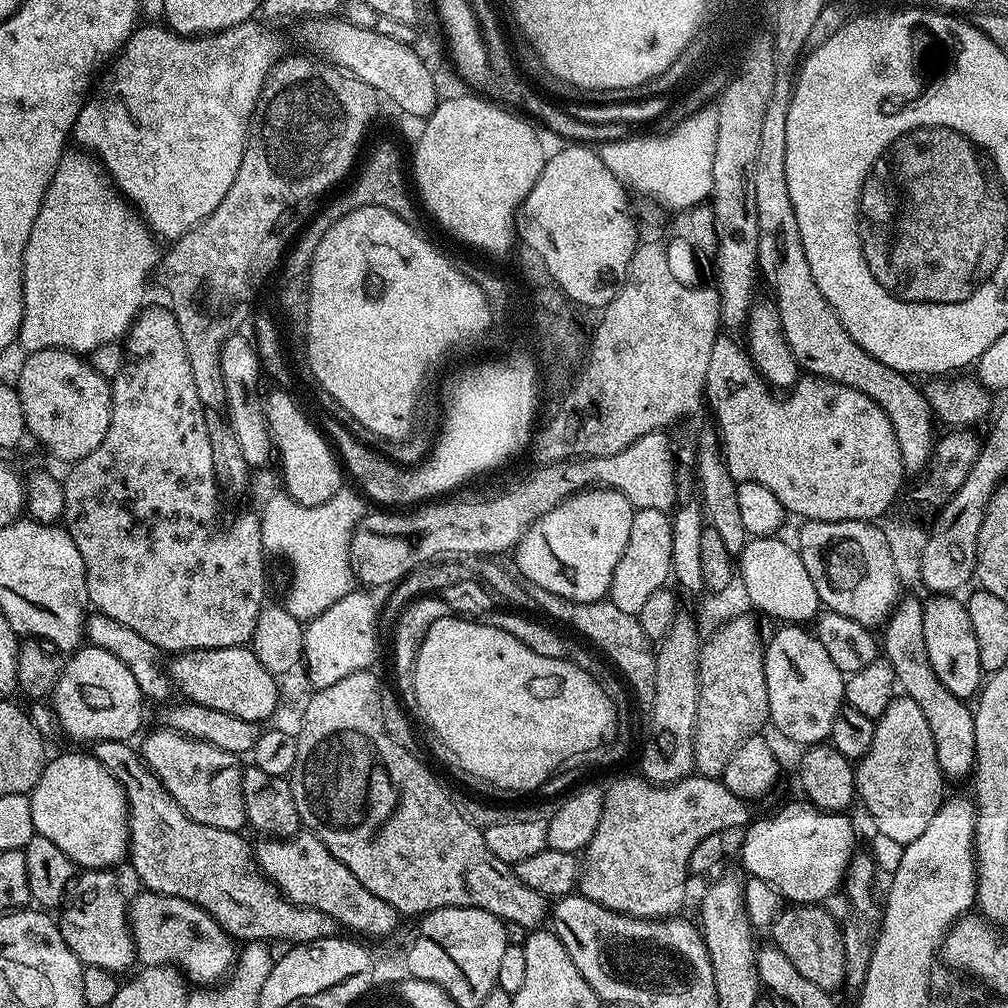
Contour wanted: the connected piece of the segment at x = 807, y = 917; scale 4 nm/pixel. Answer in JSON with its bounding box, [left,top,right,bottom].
[770,904,846,993]

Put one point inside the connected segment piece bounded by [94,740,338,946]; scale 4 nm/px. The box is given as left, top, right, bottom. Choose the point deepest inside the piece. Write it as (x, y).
(217, 870)

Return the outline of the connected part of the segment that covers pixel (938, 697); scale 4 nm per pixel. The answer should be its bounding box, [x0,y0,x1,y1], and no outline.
[882,595,976,777]

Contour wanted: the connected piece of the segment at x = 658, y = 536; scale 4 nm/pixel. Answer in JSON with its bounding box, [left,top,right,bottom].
[607,508,672,617]

